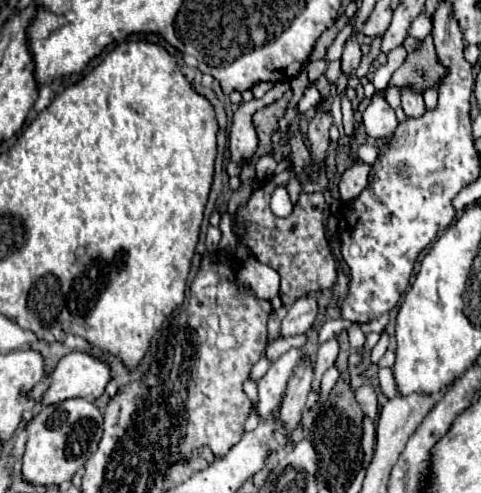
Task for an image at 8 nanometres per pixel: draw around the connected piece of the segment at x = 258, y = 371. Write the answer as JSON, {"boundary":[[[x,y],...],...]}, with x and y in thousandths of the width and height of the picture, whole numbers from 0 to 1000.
{"boundary":[[[545,726],[545,730],[536,730],[528,742],[524,742],[524,755],[520,755],[520,771],[528,771],[528,775],[536,775],[549,759],[553,759],[553,751],[561,746],[561,730],[557,726]]]}

